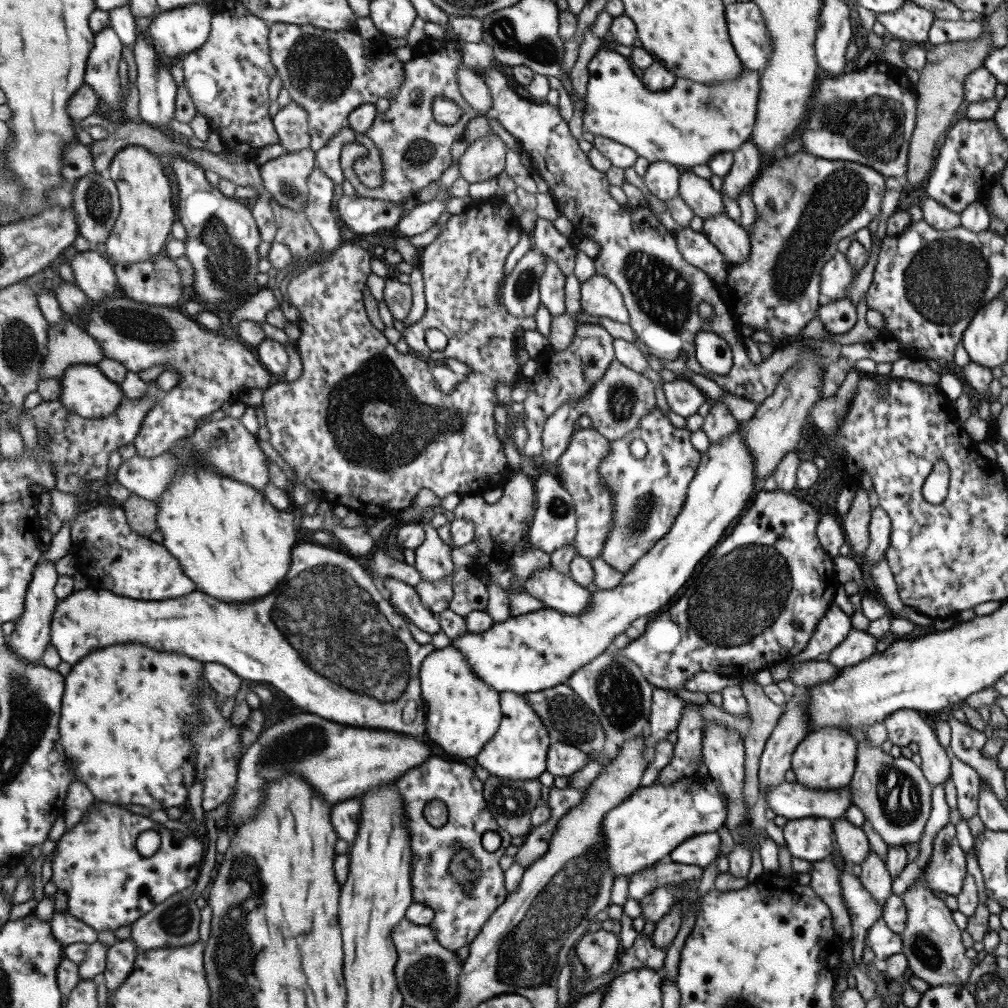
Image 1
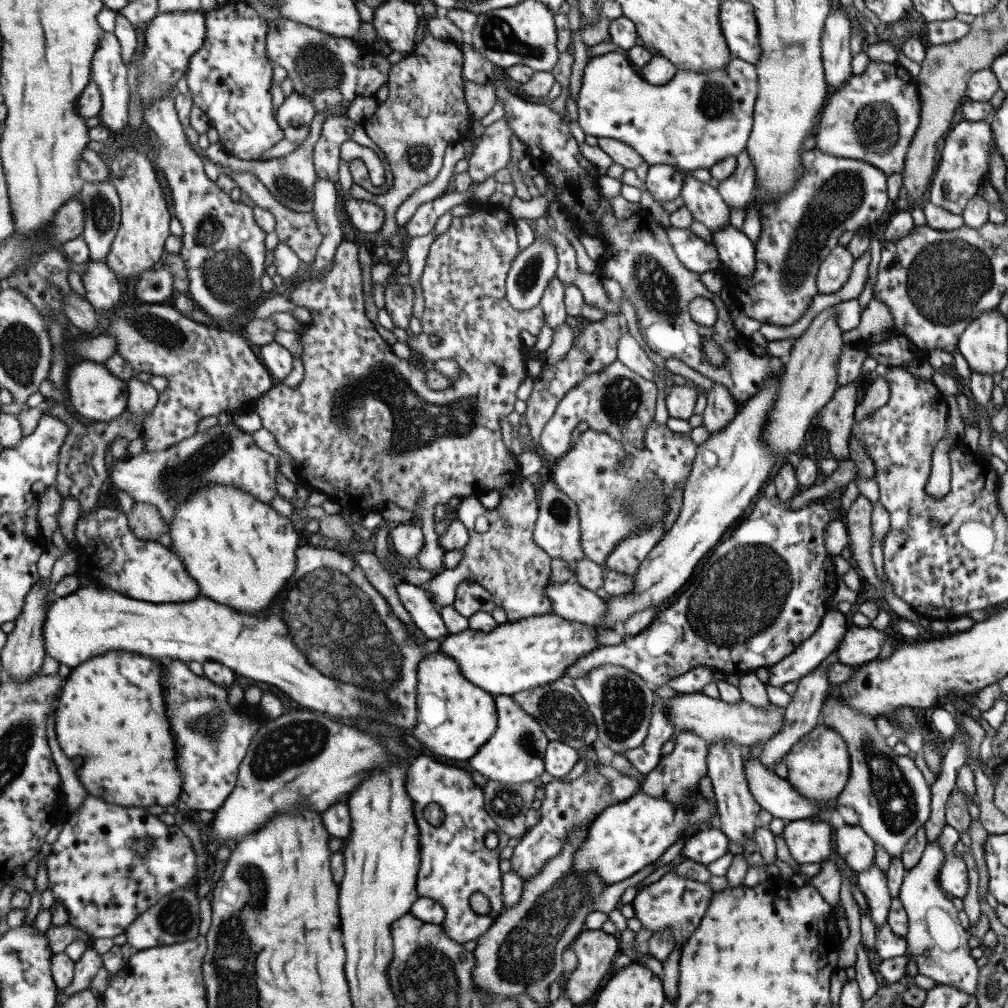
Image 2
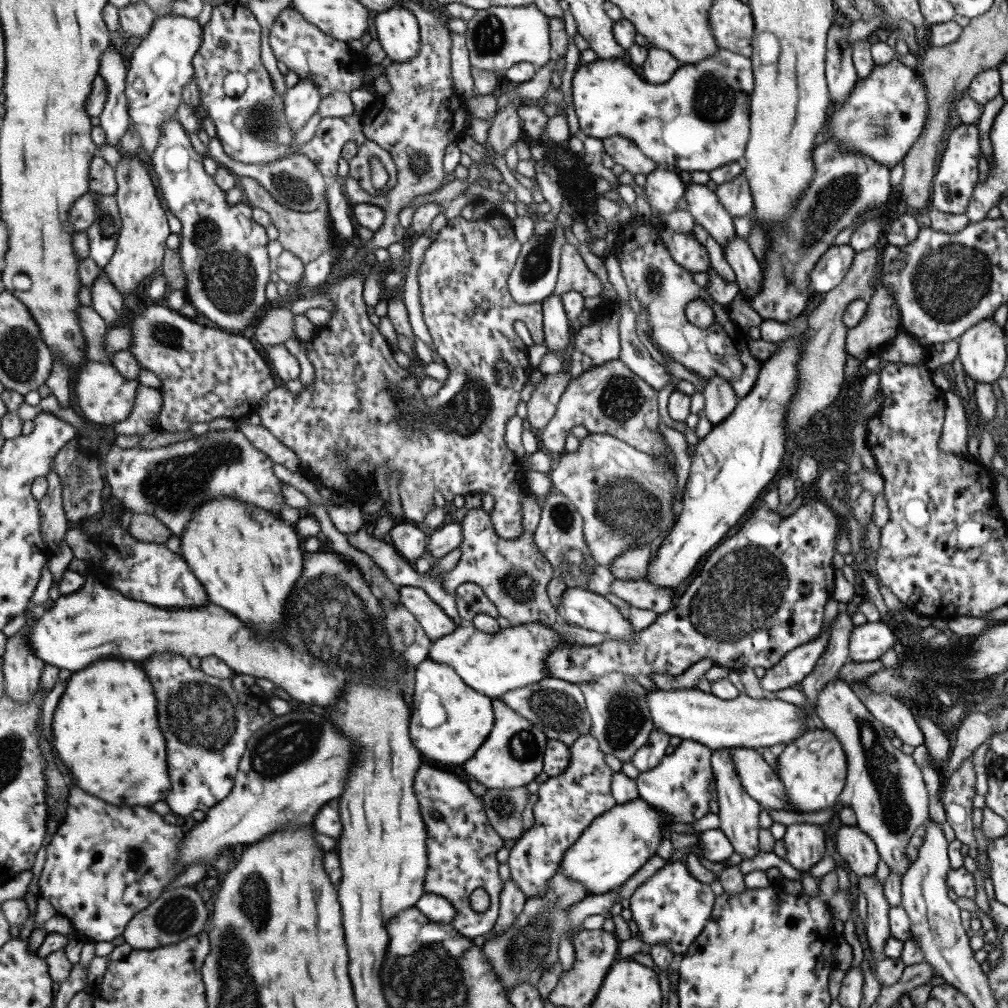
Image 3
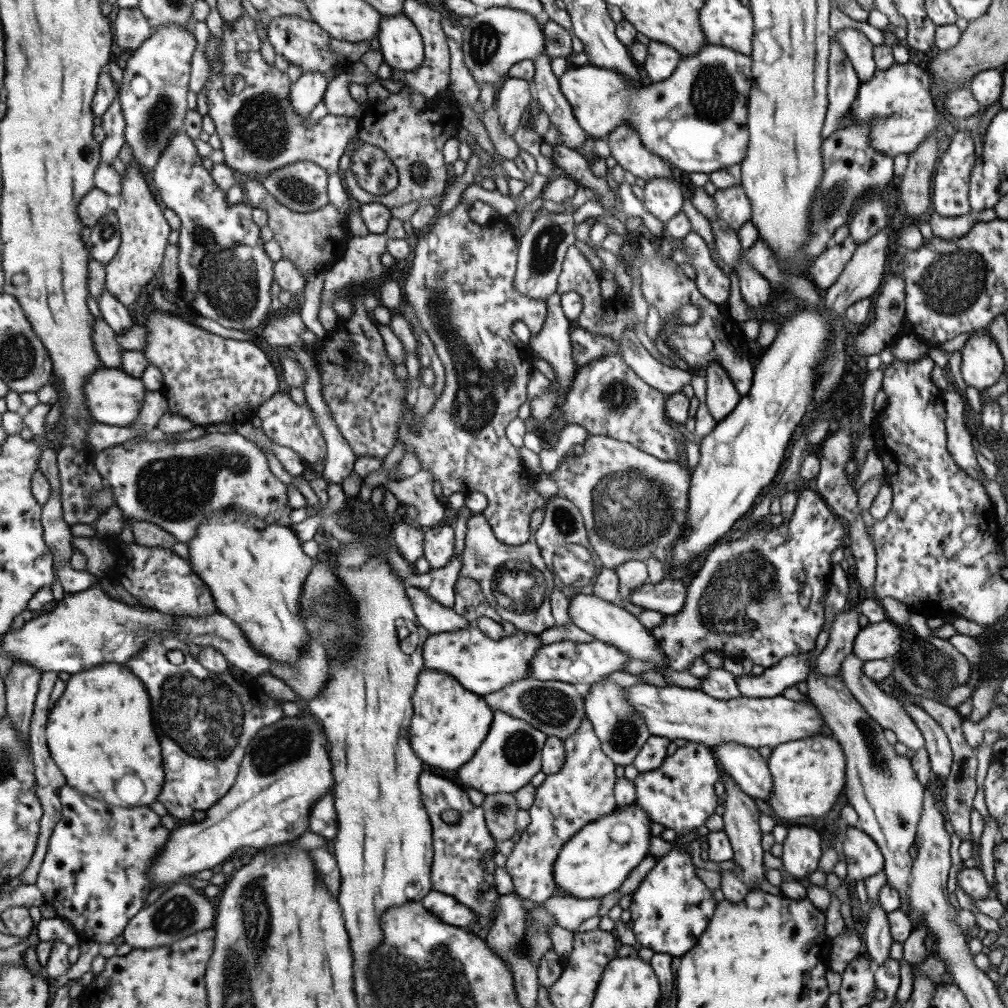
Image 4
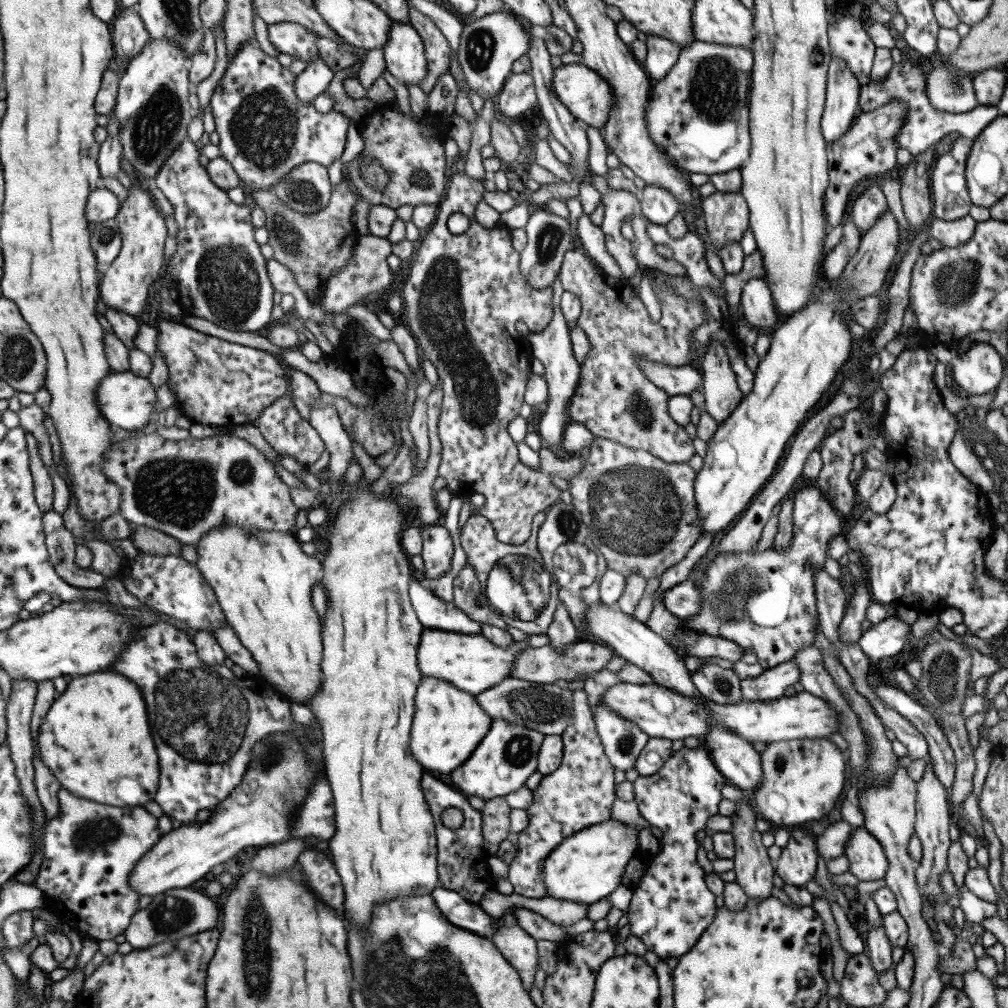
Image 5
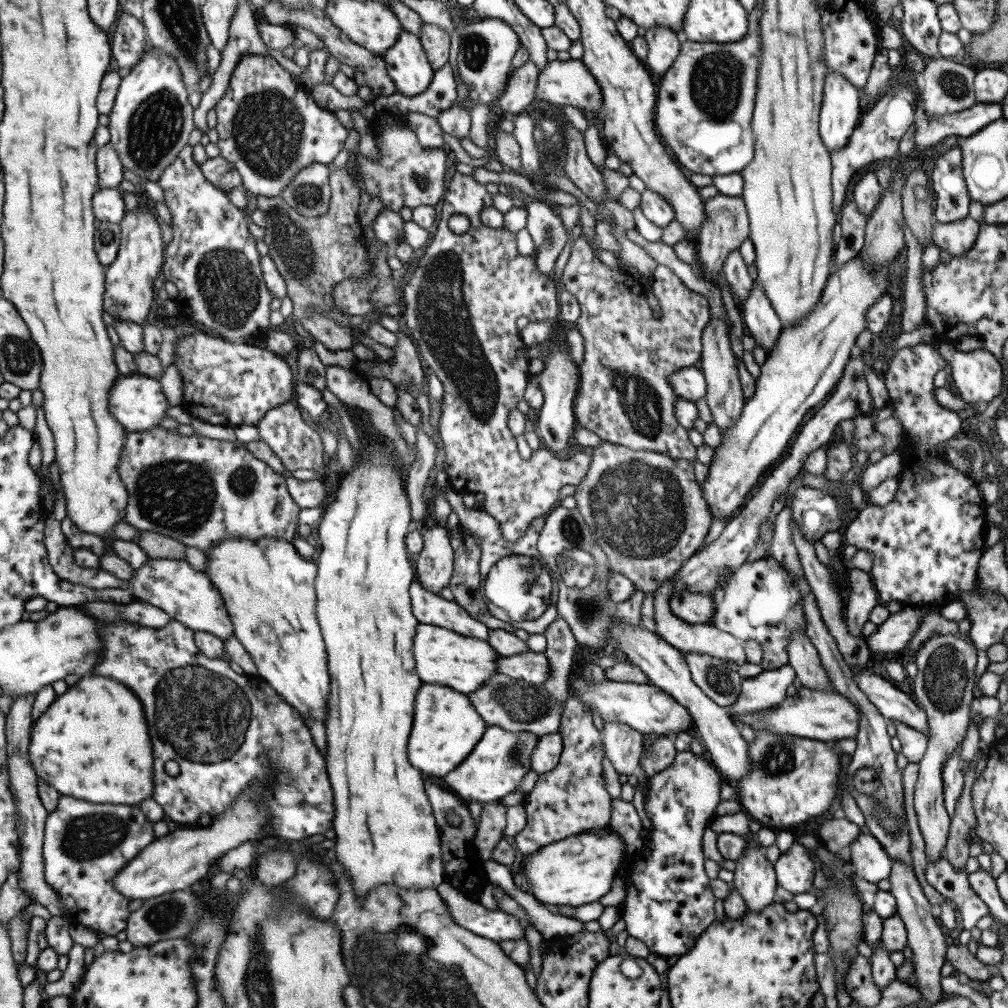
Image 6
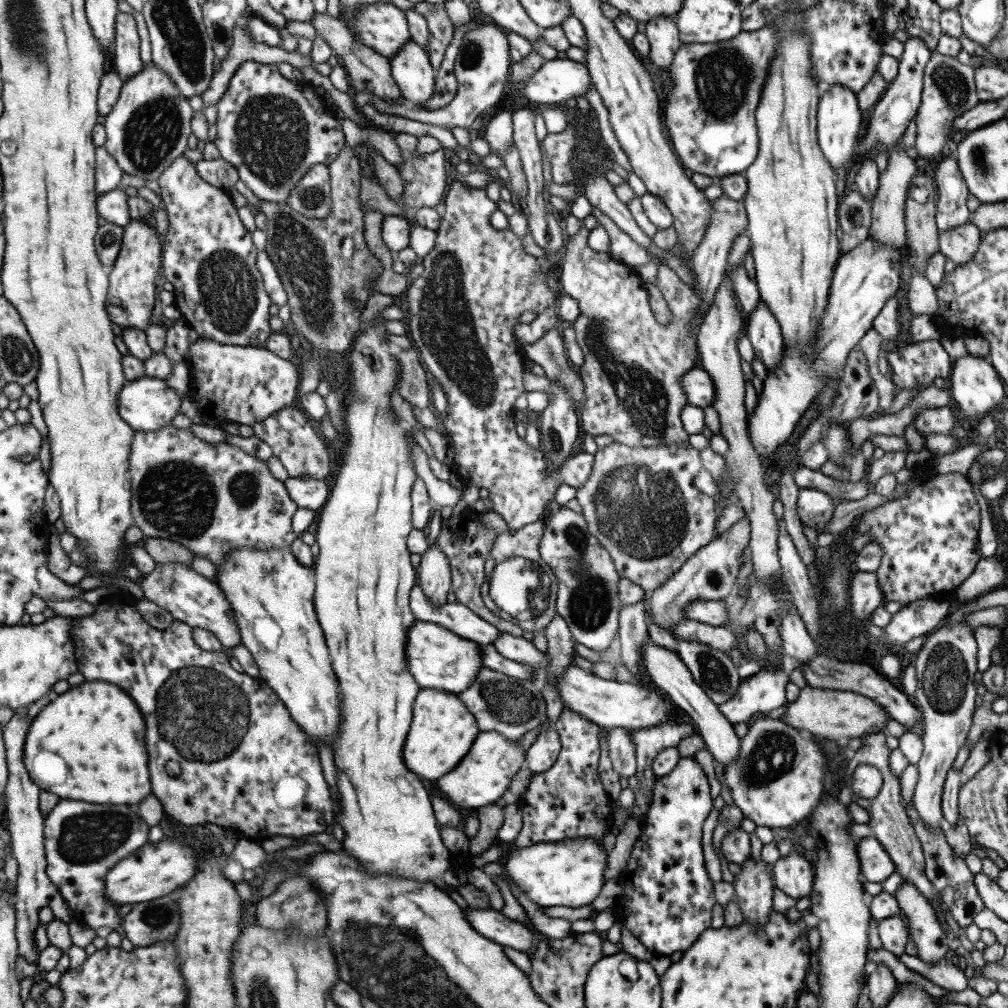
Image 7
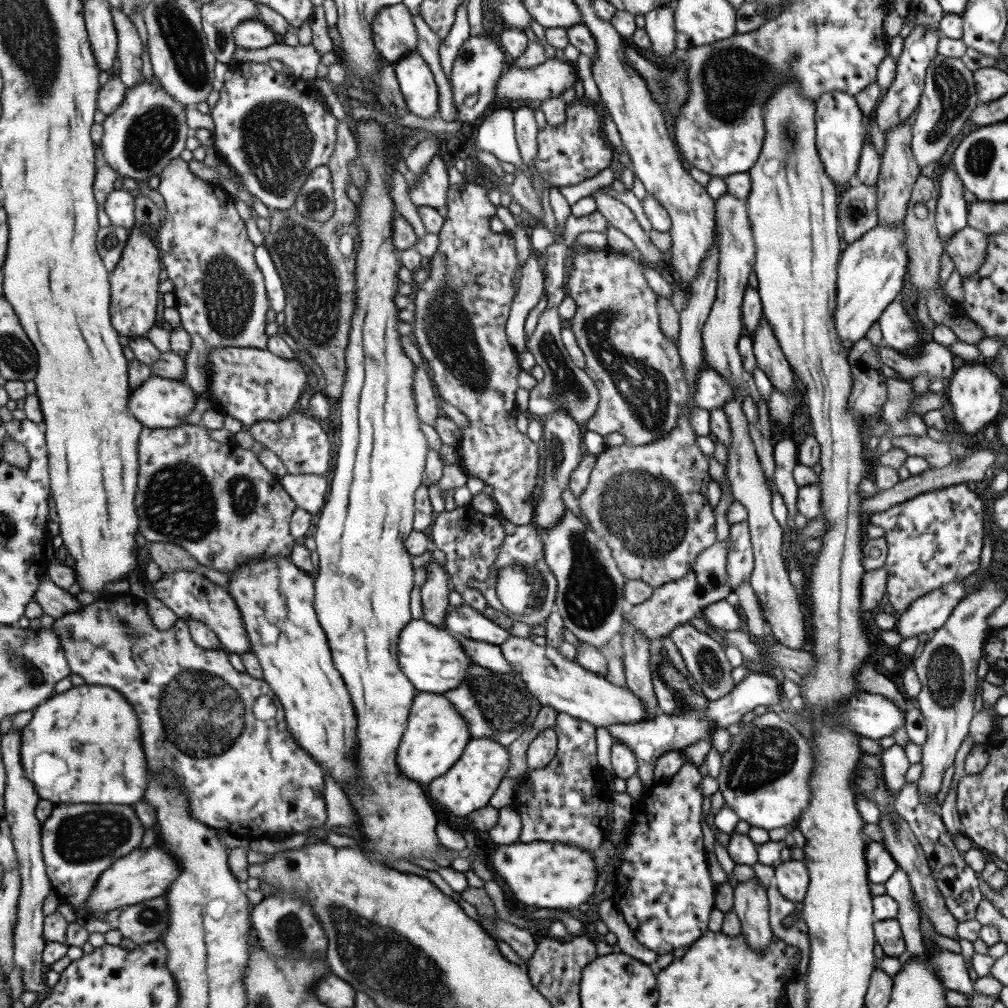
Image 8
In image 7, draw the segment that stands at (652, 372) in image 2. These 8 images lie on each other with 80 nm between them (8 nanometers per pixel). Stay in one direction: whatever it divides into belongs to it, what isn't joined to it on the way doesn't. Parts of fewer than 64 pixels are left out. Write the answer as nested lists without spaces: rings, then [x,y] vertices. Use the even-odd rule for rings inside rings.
[[[695,367],[690,369],[681,378],[681,387],[689,405],[705,408],[713,404],[713,397],[715,397],[713,383],[702,369]]]

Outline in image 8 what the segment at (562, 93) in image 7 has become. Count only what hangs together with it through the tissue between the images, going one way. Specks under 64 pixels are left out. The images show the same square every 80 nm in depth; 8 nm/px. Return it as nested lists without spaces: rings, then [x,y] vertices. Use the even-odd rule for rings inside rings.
[[[556,58],[545,59],[533,68],[518,68],[514,63],[508,64],[496,82],[494,100],[499,100],[499,98],[524,100],[529,104],[537,105],[547,98],[561,96],[562,92],[569,87],[574,88],[576,80],[578,80],[576,70],[569,63]]]

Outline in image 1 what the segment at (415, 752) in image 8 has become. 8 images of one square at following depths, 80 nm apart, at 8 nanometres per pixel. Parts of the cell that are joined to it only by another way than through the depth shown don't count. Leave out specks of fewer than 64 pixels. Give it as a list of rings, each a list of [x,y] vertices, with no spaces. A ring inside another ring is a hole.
[[[453,645],[434,648],[423,659],[421,677],[427,718],[425,736],[447,756],[476,757],[498,729],[501,720],[498,692],[471,670],[466,656]]]

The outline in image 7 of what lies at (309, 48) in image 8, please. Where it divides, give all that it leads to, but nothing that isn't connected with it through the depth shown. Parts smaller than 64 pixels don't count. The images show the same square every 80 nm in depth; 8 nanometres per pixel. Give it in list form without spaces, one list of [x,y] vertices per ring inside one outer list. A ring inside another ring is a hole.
[[[250,15],[245,18],[241,18],[237,22],[234,28],[234,38],[232,43],[232,49],[229,51],[229,54],[221,60],[221,66],[219,70],[214,74],[213,80],[209,85],[209,88],[202,94],[202,100],[204,101],[204,106],[213,106],[216,105],[222,98],[223,95],[227,92],[229,88],[231,79],[235,76],[237,69],[247,61],[257,61],[262,62],[263,64],[279,64],[279,62],[287,62],[293,67],[303,68],[303,66],[309,66],[309,64],[314,68],[314,60],[310,54],[302,54],[300,50],[295,52],[285,51],[281,45],[270,47],[268,44],[260,43],[258,40],[254,39],[254,36],[250,33],[248,29],[248,21],[251,19]]]

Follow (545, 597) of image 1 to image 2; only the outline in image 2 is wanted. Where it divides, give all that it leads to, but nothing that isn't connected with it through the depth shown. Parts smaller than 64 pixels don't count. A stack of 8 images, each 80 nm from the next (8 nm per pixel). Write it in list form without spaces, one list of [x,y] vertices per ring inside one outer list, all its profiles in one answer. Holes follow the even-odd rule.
[[[574,579],[565,582],[552,583],[548,580],[544,586],[545,596],[551,601],[551,610],[563,620],[577,622],[583,626],[601,626],[603,624],[604,610],[606,606],[604,601],[593,591],[583,588]]]

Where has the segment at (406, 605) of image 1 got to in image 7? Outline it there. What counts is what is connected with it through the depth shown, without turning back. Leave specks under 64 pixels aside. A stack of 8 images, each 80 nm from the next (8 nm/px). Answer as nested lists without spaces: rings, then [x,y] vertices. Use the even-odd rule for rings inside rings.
[[[416,584],[410,594],[410,605],[418,621],[426,621],[445,627],[461,638],[476,642],[478,645],[488,645],[500,633],[489,622],[481,620],[466,606],[454,603],[434,605],[423,594],[423,587]]]

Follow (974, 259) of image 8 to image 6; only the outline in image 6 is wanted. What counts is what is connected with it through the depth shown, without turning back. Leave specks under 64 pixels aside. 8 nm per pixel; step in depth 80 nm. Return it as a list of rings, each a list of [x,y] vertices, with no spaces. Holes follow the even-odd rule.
[[[968,216],[947,224],[935,222],[929,235],[930,242],[953,257],[959,256],[971,248],[978,233],[978,223]]]

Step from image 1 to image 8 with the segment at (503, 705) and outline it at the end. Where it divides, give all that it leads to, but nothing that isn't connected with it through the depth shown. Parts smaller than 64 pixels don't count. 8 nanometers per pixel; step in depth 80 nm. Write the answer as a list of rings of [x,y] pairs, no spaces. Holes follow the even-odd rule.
[[[473,737],[453,768],[427,783],[427,794],[431,794],[431,802],[435,803],[441,814],[447,814],[447,817],[467,816],[474,810],[488,805],[487,801],[493,796],[507,772],[509,761],[510,754],[506,746],[499,744],[495,739]]]

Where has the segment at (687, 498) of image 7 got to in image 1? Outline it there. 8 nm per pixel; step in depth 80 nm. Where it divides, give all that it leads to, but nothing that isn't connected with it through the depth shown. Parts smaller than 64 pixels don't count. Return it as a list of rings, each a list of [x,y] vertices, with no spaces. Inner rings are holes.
[[[591,426],[573,430],[563,454],[556,460],[559,475],[556,479],[564,490],[572,497],[576,516],[576,532],[572,540],[575,553],[589,560],[600,558],[605,537],[612,523],[612,498],[605,483],[601,483],[596,468],[599,461],[606,457],[610,449],[610,441],[599,434]]]

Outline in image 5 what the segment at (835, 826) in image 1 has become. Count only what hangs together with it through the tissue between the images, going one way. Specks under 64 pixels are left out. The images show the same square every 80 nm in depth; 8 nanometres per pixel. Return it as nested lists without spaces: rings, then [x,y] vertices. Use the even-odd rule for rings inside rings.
[[[862,827],[851,832],[844,856],[849,861],[848,872],[855,881],[880,880],[887,870],[887,860],[879,842]]]

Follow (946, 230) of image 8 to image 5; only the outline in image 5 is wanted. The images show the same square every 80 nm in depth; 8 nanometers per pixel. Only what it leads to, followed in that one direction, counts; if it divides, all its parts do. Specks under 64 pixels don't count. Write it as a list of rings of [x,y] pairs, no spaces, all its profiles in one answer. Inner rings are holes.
[[[956,136],[951,149],[935,160],[929,176],[932,217],[955,220],[969,212],[970,198],[964,177],[969,151],[968,141]]]

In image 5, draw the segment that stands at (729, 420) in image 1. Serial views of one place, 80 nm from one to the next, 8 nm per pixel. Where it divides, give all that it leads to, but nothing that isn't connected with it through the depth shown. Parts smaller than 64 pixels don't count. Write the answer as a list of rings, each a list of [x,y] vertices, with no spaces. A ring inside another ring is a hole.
[[[711,339],[696,367],[701,374],[705,411],[715,423],[721,424],[744,397],[737,389],[723,344]]]

